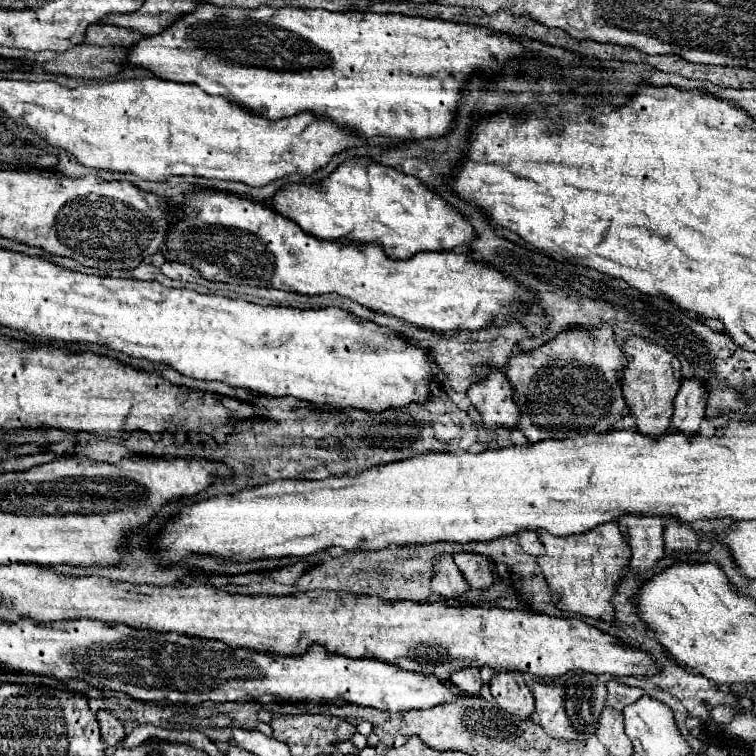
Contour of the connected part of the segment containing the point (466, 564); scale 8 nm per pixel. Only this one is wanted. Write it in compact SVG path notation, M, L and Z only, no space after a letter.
M455 552L453 560L459 566L459 570L463 572L469 586L479 588L479 590L485 590L485 586L491 586L493 574L489 570L491 562L487 556L481 556L475 552Z

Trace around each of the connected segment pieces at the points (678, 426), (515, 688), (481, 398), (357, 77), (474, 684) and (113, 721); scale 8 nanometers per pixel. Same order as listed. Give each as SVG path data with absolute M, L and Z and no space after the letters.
M685 378L681 390L675 398L675 412L673 412L673 428L685 434L699 432L699 424L705 416L707 404L707 390L697 382L697 378Z
M519 670L495 672L491 680L491 694L503 710L519 718L531 718L531 714L535 712L533 694L525 686L523 674Z
M489 366L489 374L481 376L467 392L471 404L481 412L485 428L515 428L519 420L519 408L513 402L513 390L503 370L493 370Z
M203 2L195 12L179 16L161 34L143 36L137 46L131 46L129 64L145 68L163 80L197 84L207 94L225 96L247 112L269 120L311 112L353 130L367 142L383 136L393 140L415 140L447 134L465 80L479 68L487 74L499 72L509 58L521 56L521 50L523 46L505 34L447 20L375 12L303 10L293 6L259 6L249 10Z
M465 668L465 670L451 672L451 674L449 674L449 680L451 680L453 684L457 684L461 690L465 690L465 694L479 696L481 678L479 678L479 670L477 670L477 668Z
M97 710L97 722L99 722L99 728L101 728L101 736L105 738L105 742L111 748L117 746L125 738L123 722L115 716L113 710Z

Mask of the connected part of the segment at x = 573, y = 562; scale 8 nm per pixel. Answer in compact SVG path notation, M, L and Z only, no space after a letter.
M613 520L589 532L563 538L541 530L539 540L545 548L545 554L539 556L537 562L541 564L541 570L553 590L555 606L611 622L613 606L609 604L609 598L613 596L613 584L623 576L623 570L629 564L629 544L621 534L619 524Z

